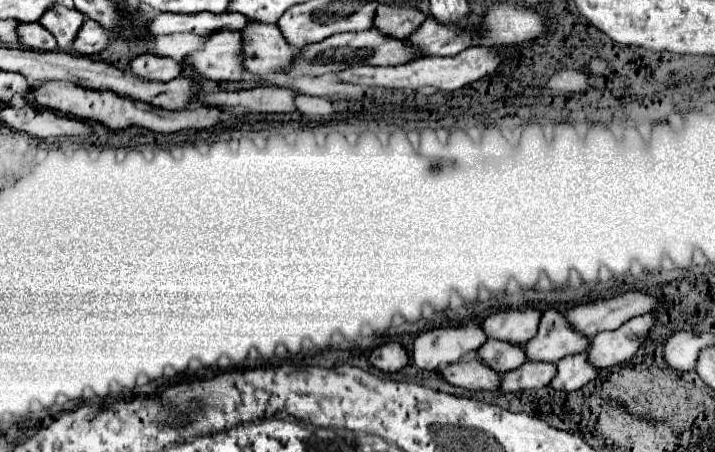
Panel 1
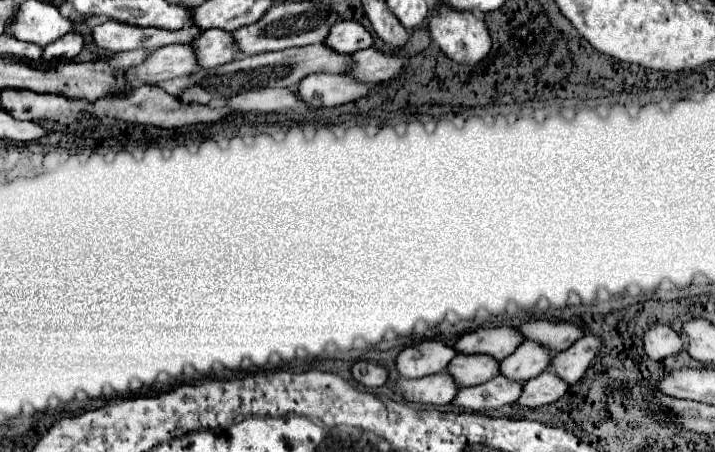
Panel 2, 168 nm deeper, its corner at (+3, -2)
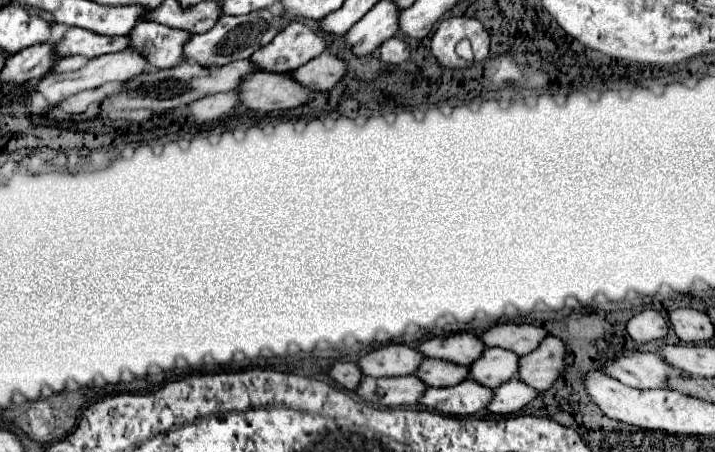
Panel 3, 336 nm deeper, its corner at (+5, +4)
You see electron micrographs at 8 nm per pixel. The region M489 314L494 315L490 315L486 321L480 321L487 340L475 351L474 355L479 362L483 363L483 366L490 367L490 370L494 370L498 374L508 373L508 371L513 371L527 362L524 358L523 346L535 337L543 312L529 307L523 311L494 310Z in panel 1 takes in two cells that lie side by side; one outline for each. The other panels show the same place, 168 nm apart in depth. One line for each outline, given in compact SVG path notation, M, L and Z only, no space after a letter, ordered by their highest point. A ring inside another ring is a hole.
M534 307L523 311L494 310L486 321L480 321L487 339L523 347L535 337L543 312Z
M487 339L474 355L479 362L483 363L483 366L490 367L490 370L498 374L513 371L527 362L524 358L523 347L511 346L510 343L498 342L495 339Z

